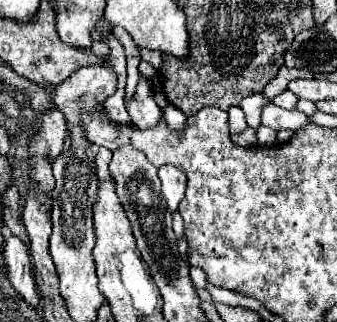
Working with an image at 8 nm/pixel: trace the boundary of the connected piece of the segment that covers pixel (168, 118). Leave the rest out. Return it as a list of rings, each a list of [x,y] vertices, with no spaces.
[[[167,106],[165,110],[163,110],[163,118],[165,118],[165,122],[167,122],[167,126],[171,128],[171,130],[183,130],[183,126],[185,126],[185,114],[179,110],[179,108],[175,108],[175,106]]]

